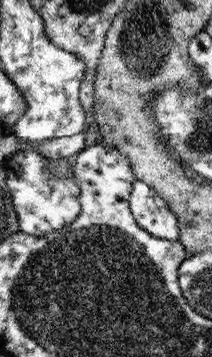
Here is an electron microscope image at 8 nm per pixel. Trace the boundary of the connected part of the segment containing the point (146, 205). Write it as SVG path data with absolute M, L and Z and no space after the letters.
M139 179L133 182L129 207L137 226L149 231L153 237L171 241L178 241L181 238L177 216L150 184Z

